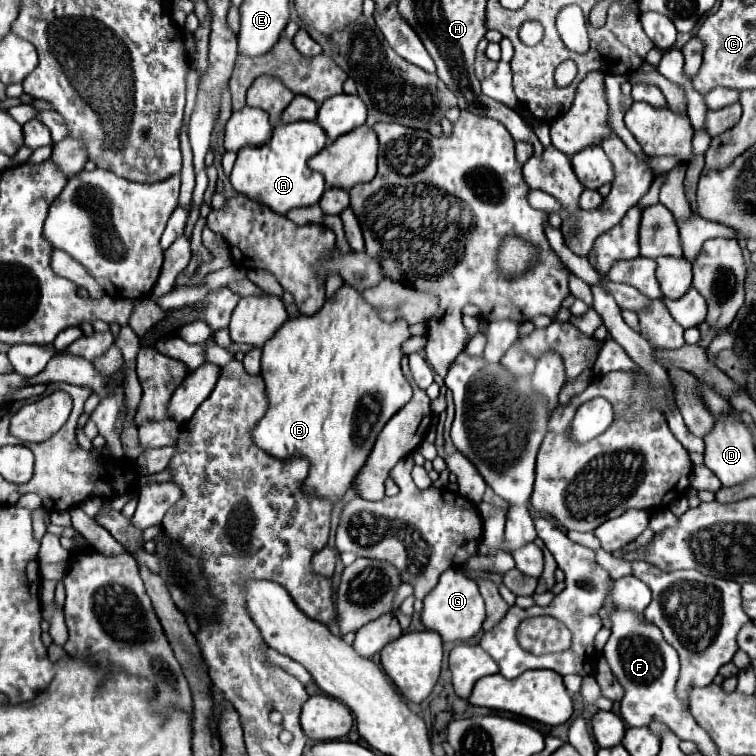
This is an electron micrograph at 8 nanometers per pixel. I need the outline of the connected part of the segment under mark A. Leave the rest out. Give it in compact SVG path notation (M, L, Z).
M292 122L278 124L268 144L258 148L242 148L232 168L230 182L240 194L268 206L278 214L286 214L292 208L314 206L320 202L326 190L324 176L308 168L308 158L318 154L328 142L326 132L316 122Z

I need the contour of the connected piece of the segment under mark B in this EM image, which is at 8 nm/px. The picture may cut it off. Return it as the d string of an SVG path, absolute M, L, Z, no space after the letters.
M342 286L334 298L326 300L326 304L322 306L322 310L318 310L314 316L298 316L296 320L288 320L276 334L270 342L266 342L266 346L262 348L262 378L264 378L264 384L266 384L266 398L268 398L268 410L264 414L262 420L258 420L258 424L254 426L252 430L252 440L254 444L264 450L266 454L278 458L278 460L292 460L292 458L308 458L310 462L310 472L308 472L308 478L304 480L302 484L302 492L308 496L308 498L326 498L330 500L332 504L336 504L338 500L344 498L344 494L352 488L354 484L354 478L358 476L358 470L366 464L366 458L370 456L372 452L372 446L382 430L382 426L412 398L412 386L408 384L408 380L404 378L402 370L400 370L400 360L402 360L402 342L410 336L408 332L408 324L404 320L396 320L394 324L388 324L388 322L382 322L376 312L362 300L362 296L350 288L350 286Z

